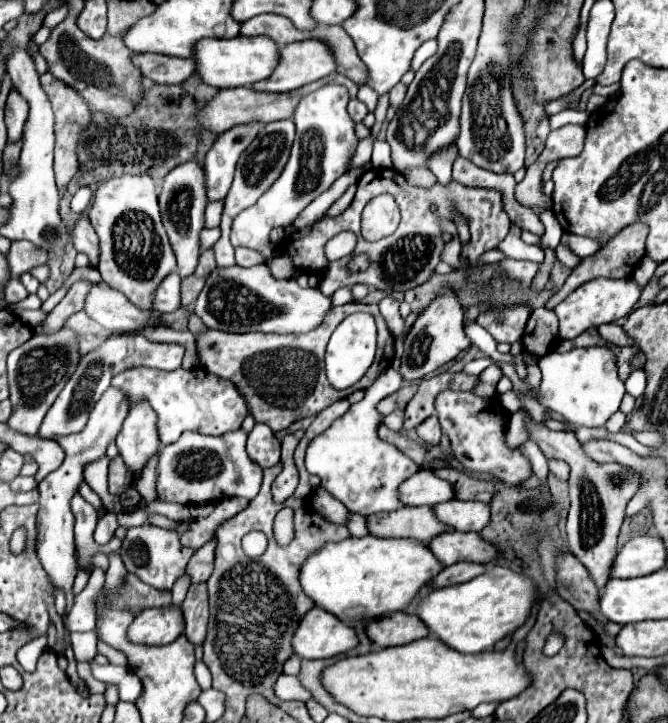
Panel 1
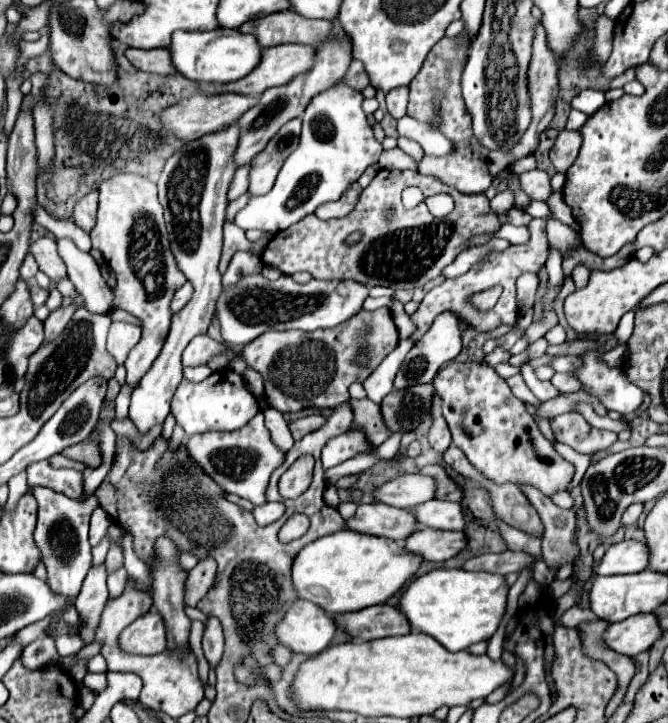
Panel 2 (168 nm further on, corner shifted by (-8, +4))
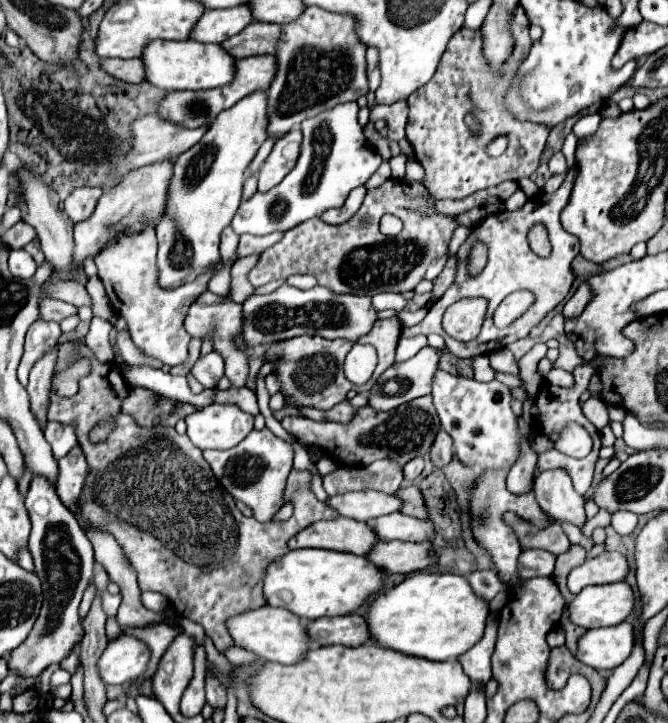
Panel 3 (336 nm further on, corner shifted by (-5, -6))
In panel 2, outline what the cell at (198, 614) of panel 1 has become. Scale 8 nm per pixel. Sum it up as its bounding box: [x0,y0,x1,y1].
[202,616,224,666]

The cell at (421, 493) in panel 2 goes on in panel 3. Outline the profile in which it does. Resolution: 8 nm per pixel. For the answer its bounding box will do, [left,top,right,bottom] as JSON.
[327,490,401,522]

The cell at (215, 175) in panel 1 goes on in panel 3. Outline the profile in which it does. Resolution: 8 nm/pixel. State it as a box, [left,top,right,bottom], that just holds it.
[267,6,369,136]

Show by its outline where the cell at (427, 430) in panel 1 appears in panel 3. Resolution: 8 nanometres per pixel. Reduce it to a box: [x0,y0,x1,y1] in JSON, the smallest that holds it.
[431,432,453,468]

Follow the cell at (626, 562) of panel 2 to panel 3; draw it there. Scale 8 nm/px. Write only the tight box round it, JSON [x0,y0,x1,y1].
[567,552,627,594]

